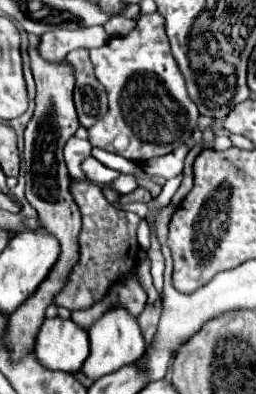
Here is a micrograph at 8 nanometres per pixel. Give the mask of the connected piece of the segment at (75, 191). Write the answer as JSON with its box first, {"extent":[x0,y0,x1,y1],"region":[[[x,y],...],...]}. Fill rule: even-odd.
{"extent":[54,179,140,311],"region":[[[70,179],[70,193],[82,213],[82,231],[78,239],[80,261],[72,269],[70,279],[66,281],[64,289],[56,295],[54,303],[74,311],[74,309],[86,309],[98,303],[106,295],[112,283],[118,283],[132,273],[132,269],[136,267],[138,253],[140,253],[140,245],[136,239],[140,217],[136,213],[126,213],[122,209],[112,207],[102,195],[102,189],[94,183]]]}

